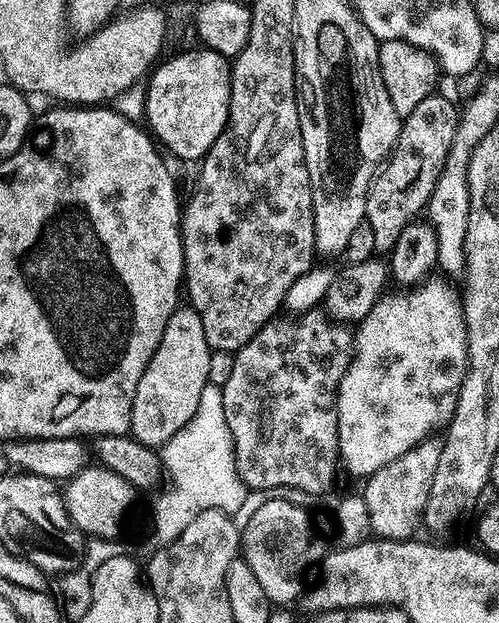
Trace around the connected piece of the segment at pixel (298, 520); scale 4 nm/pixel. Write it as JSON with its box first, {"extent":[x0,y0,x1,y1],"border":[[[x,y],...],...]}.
{"extent":[240,500,326,606],"border":[[[268,500],[265,504],[258,505],[253,510],[248,525],[243,525],[240,546],[242,559],[254,570],[258,582],[262,585],[262,590],[266,590],[266,598],[270,598],[276,606],[292,606],[288,604],[294,603],[300,595],[300,599],[305,595],[304,575],[307,574],[311,564],[321,563],[326,552],[326,548],[323,548],[318,541],[312,540],[312,524],[308,521],[307,510],[292,500]]]}

